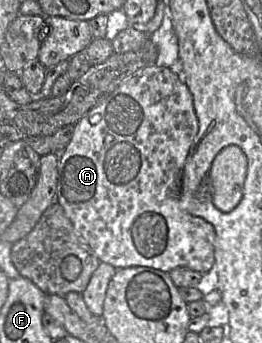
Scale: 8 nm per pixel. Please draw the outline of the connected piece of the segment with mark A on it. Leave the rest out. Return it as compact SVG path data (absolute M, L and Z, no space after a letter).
M157 65L144 68L125 80L75 125L70 143L59 154L56 201L63 207L75 231L90 246L101 262L108 263L116 269L146 266L166 273L175 268L188 268L202 275L213 267L216 236L214 226L203 218L194 216L182 208L184 165L198 130L199 121L194 110L193 96L190 90L170 69Z

